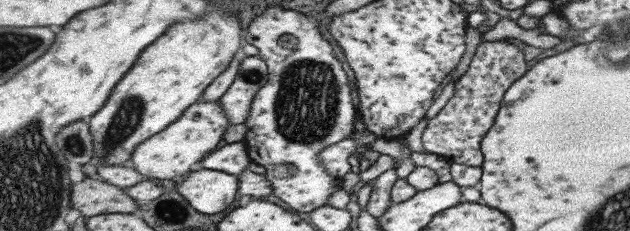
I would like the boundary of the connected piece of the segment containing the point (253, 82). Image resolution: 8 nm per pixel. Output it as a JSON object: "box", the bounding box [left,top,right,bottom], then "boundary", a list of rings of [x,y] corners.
{"box":[221,56,269,124],"boundary":[[[248,56],[242,61],[237,79],[221,97],[230,124],[246,123],[256,93],[269,83],[269,67],[260,56]]]}

